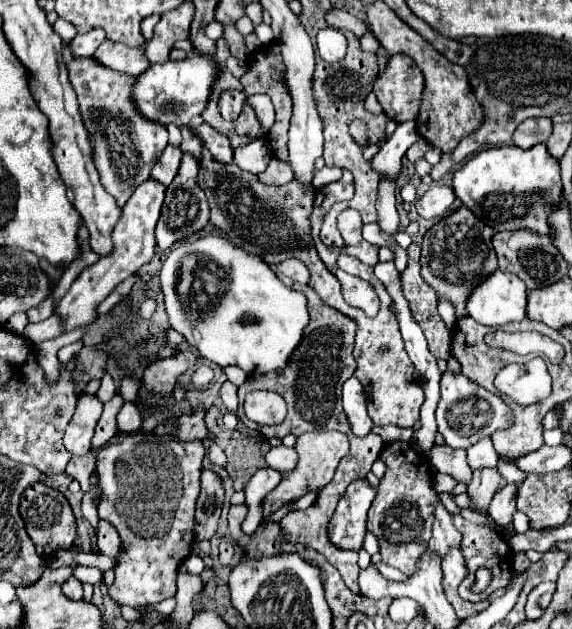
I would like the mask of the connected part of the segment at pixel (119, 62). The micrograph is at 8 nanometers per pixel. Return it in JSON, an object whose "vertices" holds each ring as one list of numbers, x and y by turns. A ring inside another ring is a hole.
{"vertices":[[105,39,103,45,93,53,101,63,109,65,111,69,117,69,121,73,129,73,133,77,139,77,149,69,149,59,145,55,143,47,131,47,127,43,109,41]]}

